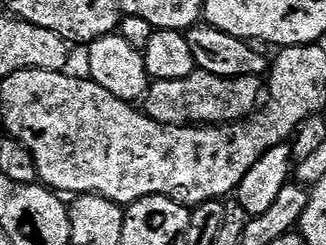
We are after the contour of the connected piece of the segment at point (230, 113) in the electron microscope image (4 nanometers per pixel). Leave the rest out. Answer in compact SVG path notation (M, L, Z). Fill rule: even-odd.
M197 69L190 77L182 77L176 81L155 80L149 86L142 107L151 119L159 123L227 125L253 114L261 99L262 83L257 76L236 75L227 79Z

